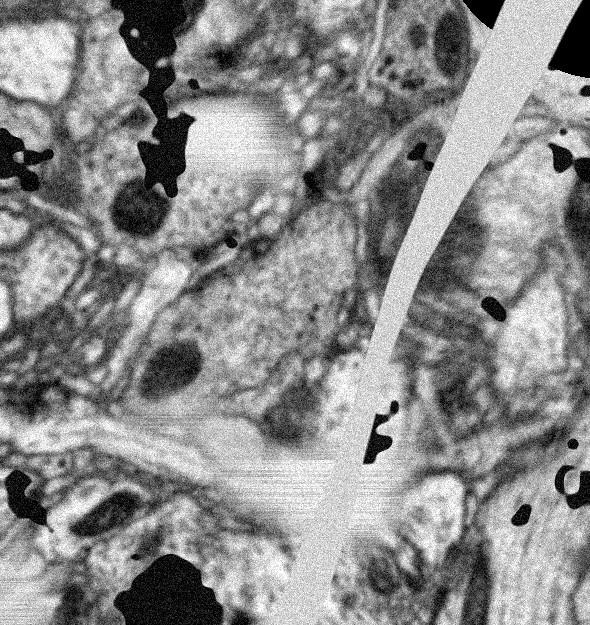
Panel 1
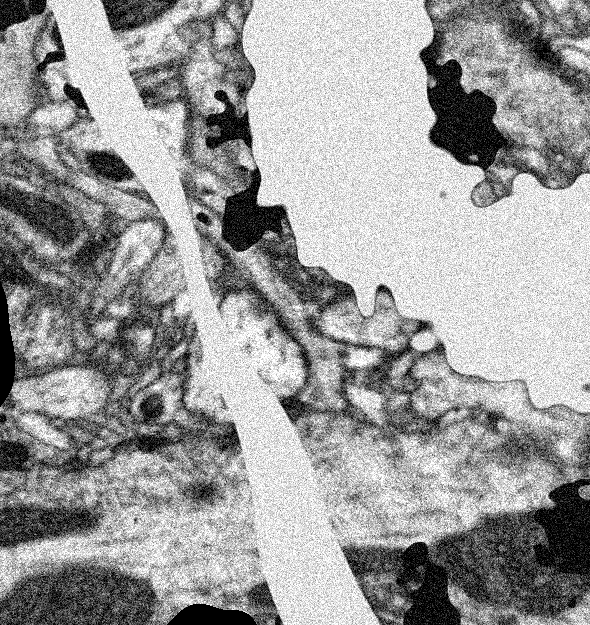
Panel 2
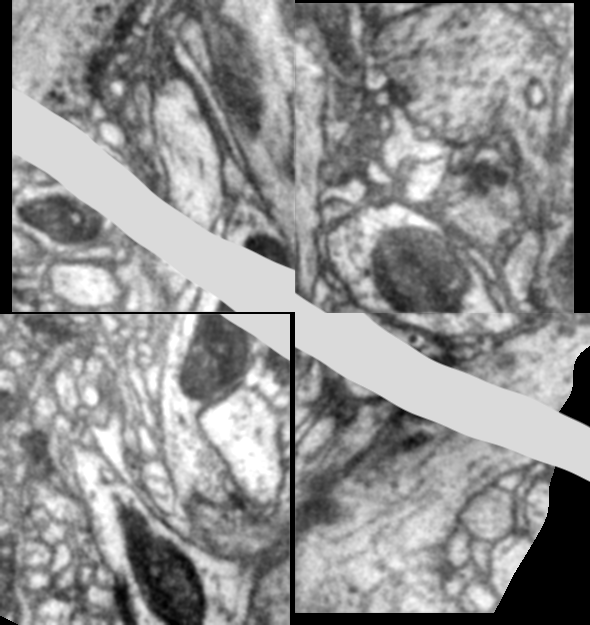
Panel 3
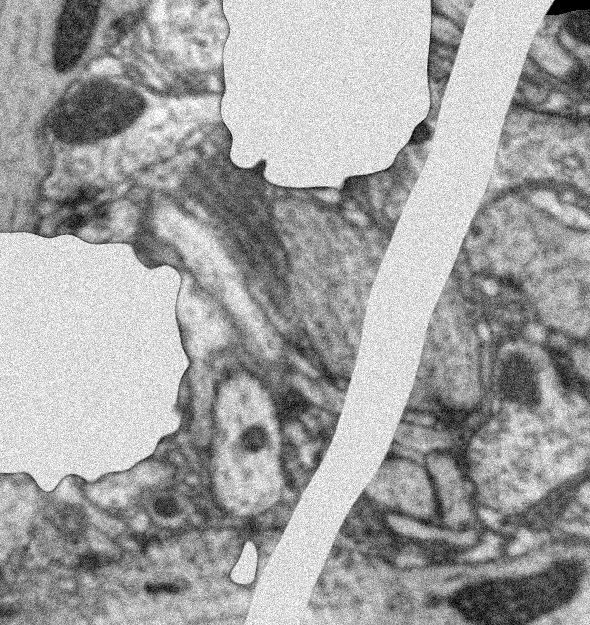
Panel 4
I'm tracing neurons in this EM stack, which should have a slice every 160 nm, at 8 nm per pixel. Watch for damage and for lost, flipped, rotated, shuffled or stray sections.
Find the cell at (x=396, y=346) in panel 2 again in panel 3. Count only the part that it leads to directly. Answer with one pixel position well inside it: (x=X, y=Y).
(x=244, y=434)

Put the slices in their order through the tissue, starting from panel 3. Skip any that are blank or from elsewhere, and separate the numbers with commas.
3, 4, 2, 1

